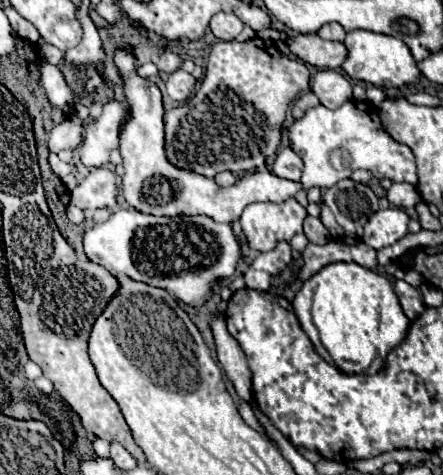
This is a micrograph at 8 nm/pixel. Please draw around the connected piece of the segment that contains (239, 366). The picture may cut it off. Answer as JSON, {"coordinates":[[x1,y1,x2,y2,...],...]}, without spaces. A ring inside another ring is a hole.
{"coordinates":[[212,313,210,327,212,327,214,343,216,343,216,355,218,355,222,369,226,371,226,377,232,381,238,397,244,401,250,401,252,399,252,379,250,379,250,369,248,369,244,351,240,349,238,341,228,333,226,321,222,315]]}

